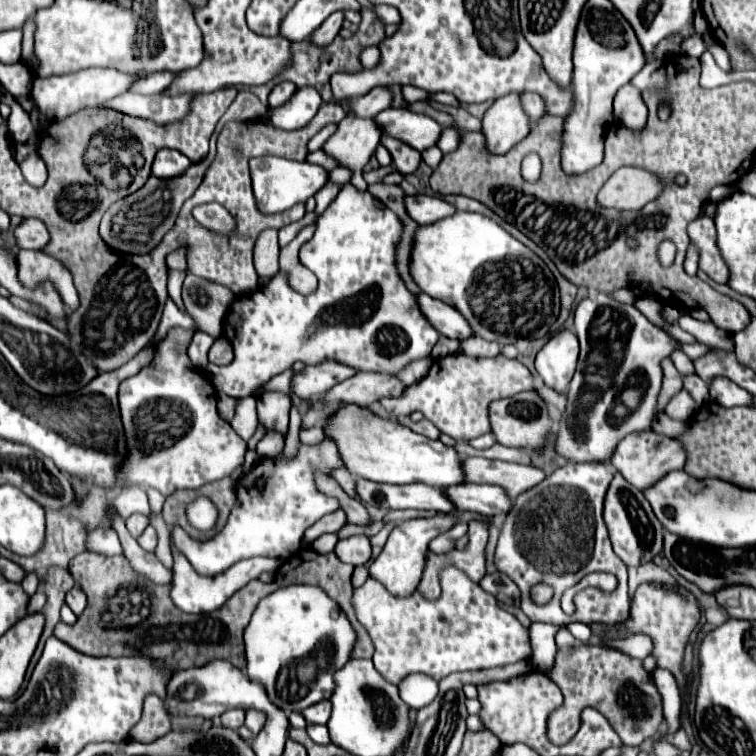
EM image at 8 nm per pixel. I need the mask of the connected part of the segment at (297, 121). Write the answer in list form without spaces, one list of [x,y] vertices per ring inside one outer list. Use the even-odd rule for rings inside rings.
[[[303,87],[295,91],[287,107],[279,107],[279,111],[269,111],[267,123],[277,129],[285,129],[285,131],[301,129],[315,117],[321,105],[323,105],[321,95],[313,87],[309,89]]]

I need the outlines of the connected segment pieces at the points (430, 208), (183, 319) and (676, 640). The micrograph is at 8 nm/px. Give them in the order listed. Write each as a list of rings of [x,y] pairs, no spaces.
[[[431,195],[405,197],[405,207],[407,207],[407,213],[419,225],[431,225],[431,223],[437,223],[437,221],[441,221],[441,219],[457,213],[455,205],[447,203],[441,197],[431,197]]]
[[[169,299],[169,301],[167,301],[167,305],[165,305],[165,313],[163,313],[163,319],[161,319],[159,331],[157,331],[157,335],[155,335],[155,339],[153,339],[153,341],[157,341],[157,343],[159,343],[159,341],[163,341],[163,339],[167,337],[169,329],[173,329],[173,327],[183,327],[183,329],[199,331],[197,323],[195,323],[189,315],[181,313],[181,311],[177,309],[177,305]]]
[[[641,585],[635,593],[635,599],[631,599],[631,615],[627,619],[627,627],[635,627],[635,633],[645,633],[653,639],[653,657],[657,657],[657,665],[669,669],[675,677],[679,687],[689,685],[691,679],[687,679],[681,673],[681,659],[685,643],[691,635],[691,631],[699,623],[699,603],[691,593],[675,593],[665,589],[663,585]]]

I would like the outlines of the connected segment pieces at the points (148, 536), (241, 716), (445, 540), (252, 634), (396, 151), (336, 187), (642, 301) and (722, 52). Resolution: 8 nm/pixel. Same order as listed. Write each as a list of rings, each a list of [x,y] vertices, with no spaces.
[[[149,525],[137,541],[139,541],[139,545],[141,545],[145,551],[153,553],[153,551],[155,551],[155,545],[157,545],[157,533],[155,533],[155,529]]]
[[[231,709],[221,715],[221,723],[231,729],[239,729],[245,725],[245,711],[243,709]]]
[[[457,523],[453,525],[449,531],[437,535],[431,543],[429,543],[429,549],[435,551],[435,553],[443,553],[443,551],[449,551],[451,547],[455,547],[455,541],[459,537],[463,537],[467,533],[467,523]]]
[[[291,585],[259,601],[245,631],[249,661],[245,675],[249,681],[265,689],[277,709],[287,715],[301,713],[303,709],[331,697],[335,689],[333,673],[347,661],[347,655],[337,659],[335,647],[353,647],[353,643],[355,631],[335,601],[323,595],[319,587]]]
[[[383,135],[381,137],[381,145],[387,147],[387,151],[391,153],[393,157],[393,165],[397,167],[399,173],[407,175],[407,173],[413,173],[421,161],[421,153],[407,147],[405,143],[401,143],[399,139],[393,139],[389,135]]]
[[[327,181],[327,183],[325,183],[325,187],[323,187],[321,191],[317,191],[317,195],[315,195],[315,201],[317,201],[315,211],[319,211],[319,215],[321,215],[321,213],[329,207],[329,203],[337,197],[337,193],[339,193],[341,189],[343,189],[343,185]]]
[[[639,297],[637,301],[635,301],[635,305],[639,307],[639,311],[643,311],[643,315],[651,321],[651,323],[655,323],[657,327],[661,327],[661,329],[665,329],[669,323],[663,319],[663,303],[659,303],[657,299],[653,299],[653,297]]]
[[[717,44],[709,46],[707,49],[713,55],[713,58],[715,59],[719,67],[721,67],[725,71],[733,71],[729,55],[723,46],[719,46]]]

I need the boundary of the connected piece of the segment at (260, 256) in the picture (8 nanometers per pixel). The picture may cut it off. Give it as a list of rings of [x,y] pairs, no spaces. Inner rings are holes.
[[[267,229],[259,235],[259,241],[255,243],[253,261],[256,272],[262,277],[271,277],[277,273],[279,265],[279,243],[277,243],[277,231]]]

